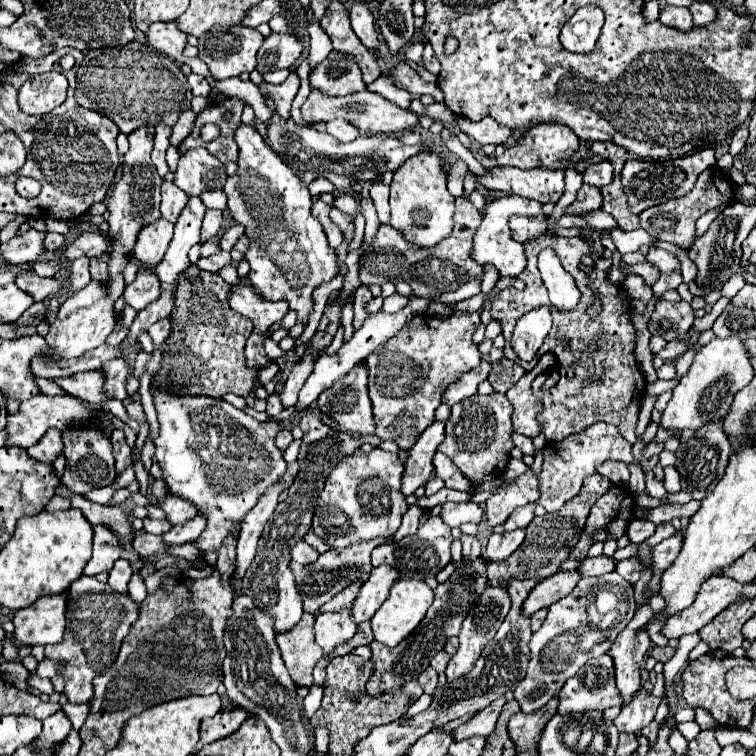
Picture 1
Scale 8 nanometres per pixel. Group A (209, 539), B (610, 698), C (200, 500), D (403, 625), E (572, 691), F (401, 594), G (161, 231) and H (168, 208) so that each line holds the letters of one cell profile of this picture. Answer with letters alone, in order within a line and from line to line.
A C
B E
D F
G
H

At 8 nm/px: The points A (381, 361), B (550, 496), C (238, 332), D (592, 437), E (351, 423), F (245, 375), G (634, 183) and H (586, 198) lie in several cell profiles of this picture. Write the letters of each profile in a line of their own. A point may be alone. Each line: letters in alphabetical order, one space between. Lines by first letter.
A
B D
C F
E
G
H

